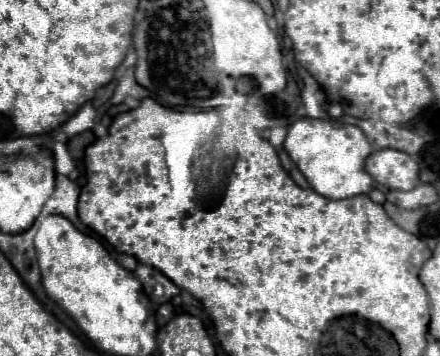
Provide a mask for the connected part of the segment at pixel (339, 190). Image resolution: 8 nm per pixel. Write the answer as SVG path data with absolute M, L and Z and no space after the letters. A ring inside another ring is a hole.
M299 118L289 126L283 148L287 150L289 158L297 164L297 168L303 172L311 188L325 198L343 200L359 194L369 194L373 188L373 178L363 168L365 158L371 154L371 144L357 126L341 122L335 124L329 120Z

